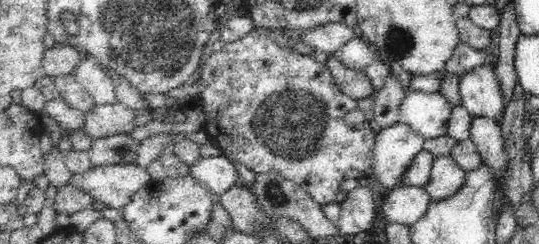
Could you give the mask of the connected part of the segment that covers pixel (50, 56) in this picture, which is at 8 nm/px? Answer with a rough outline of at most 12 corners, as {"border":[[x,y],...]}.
{"border":[[56,42],[44,51],[42,66],[51,78],[72,75],[82,55]]}

